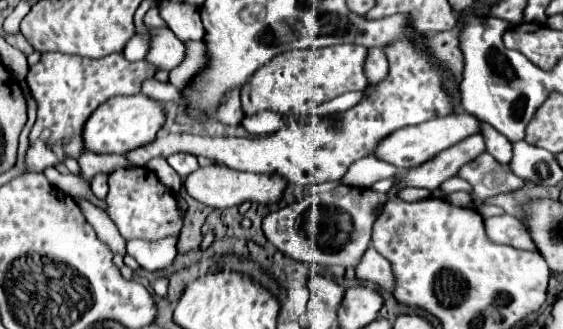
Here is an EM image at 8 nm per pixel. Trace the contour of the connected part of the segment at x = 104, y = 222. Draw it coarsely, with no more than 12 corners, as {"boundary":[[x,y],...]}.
{"boundary":[[80,201],[84,217],[96,235],[112,249],[124,255],[126,241],[118,233],[108,213]]}

